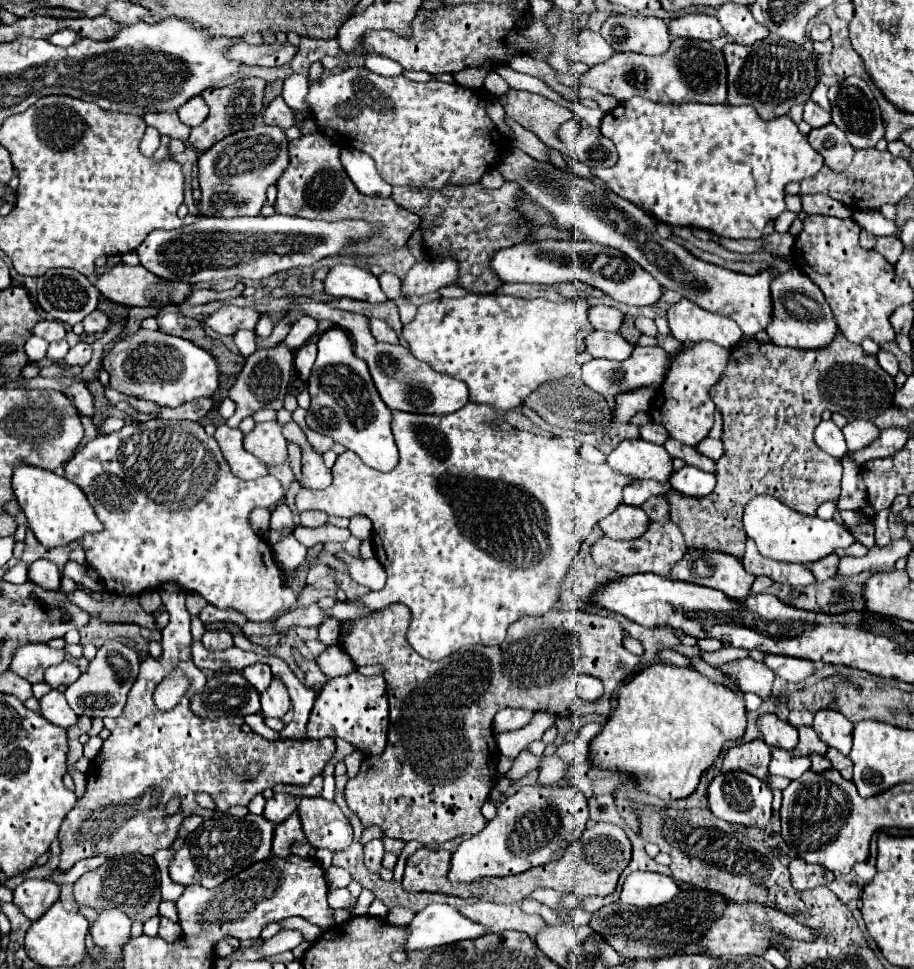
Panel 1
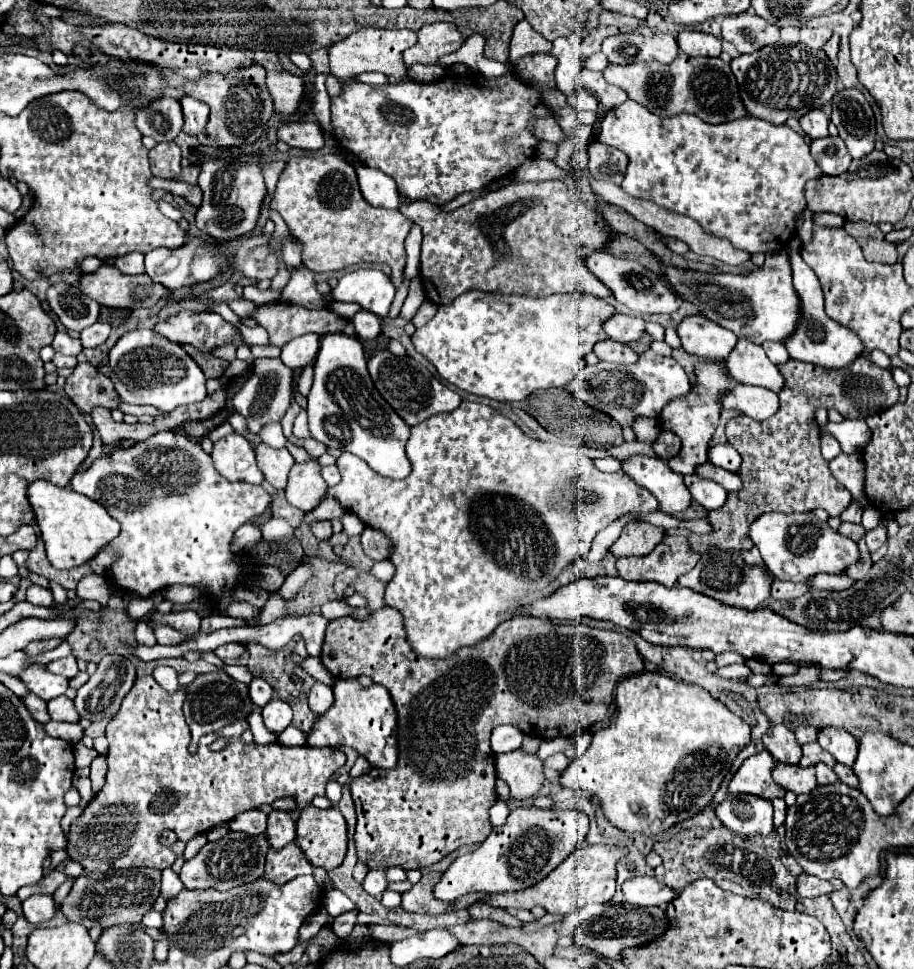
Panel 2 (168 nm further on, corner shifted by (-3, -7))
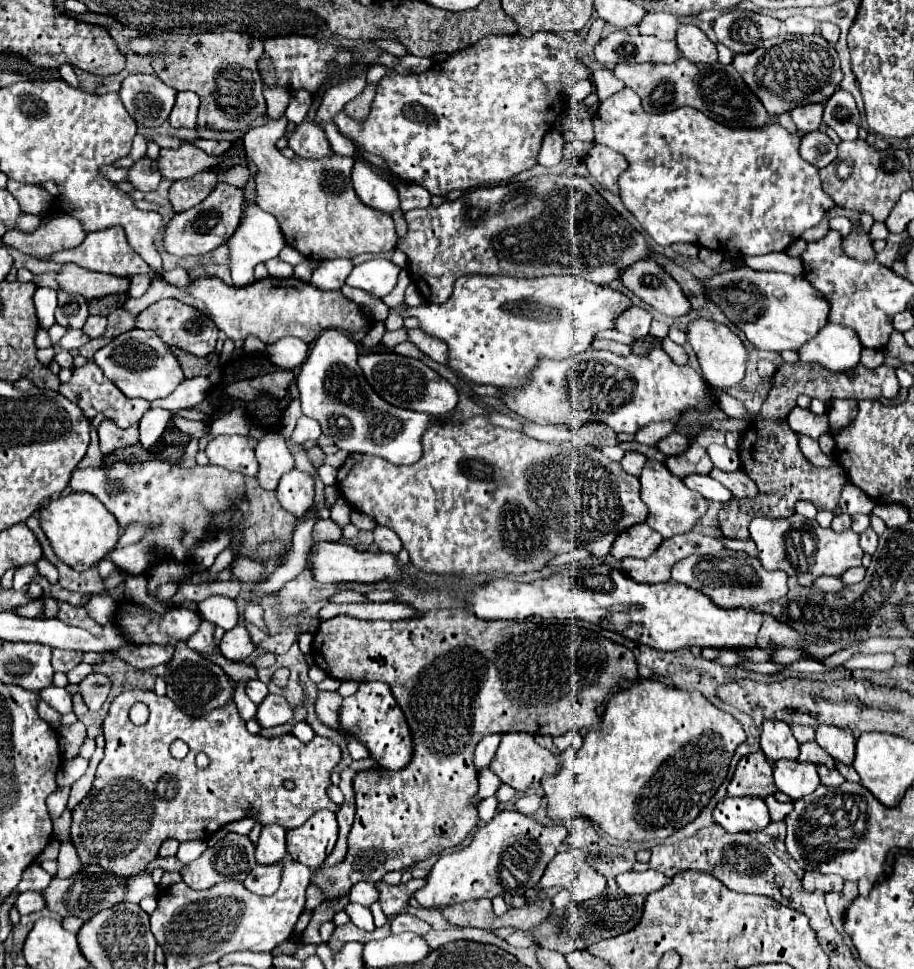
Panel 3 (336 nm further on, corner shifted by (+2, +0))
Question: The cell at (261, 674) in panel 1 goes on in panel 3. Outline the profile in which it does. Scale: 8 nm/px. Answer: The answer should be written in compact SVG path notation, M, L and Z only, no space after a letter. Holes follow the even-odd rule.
M252 680L252 682L246 684L246 694L248 694L248 698L250 698L254 704L260 704L260 702L268 696L268 688L266 688L266 684L260 682L260 680Z

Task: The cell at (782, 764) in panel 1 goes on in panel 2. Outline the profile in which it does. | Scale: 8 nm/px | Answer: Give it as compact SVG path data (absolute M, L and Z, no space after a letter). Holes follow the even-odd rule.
M777 761L773 769L773 779L779 783L783 789L793 791L793 793L809 793L815 789L815 767L801 767L801 765L787 765Z

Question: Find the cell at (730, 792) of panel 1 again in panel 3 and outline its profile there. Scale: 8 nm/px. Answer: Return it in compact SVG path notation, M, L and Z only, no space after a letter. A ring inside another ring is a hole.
M724 798L714 810L714 820L726 832L754 832L770 824L762 798Z

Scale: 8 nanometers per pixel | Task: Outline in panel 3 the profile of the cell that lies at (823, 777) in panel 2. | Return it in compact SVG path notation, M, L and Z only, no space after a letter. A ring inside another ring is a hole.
M818 766L818 774L824 786L840 786L844 782L844 776L838 770L828 770L826 766Z

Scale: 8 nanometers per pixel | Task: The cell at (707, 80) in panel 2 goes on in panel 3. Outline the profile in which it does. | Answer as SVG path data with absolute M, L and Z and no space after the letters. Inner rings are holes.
M678 58L674 64L618 64L614 76L632 88L640 98L646 112L664 114L682 106L692 106L702 110L708 118L730 128L762 128L776 124L778 120L766 114L762 102L746 86L742 76L734 66L724 66L720 62L712 64L694 64L686 58Z

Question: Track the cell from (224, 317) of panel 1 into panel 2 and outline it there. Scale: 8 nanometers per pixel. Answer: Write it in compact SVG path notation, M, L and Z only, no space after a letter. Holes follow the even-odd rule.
M181 311L169 321L159 323L155 331L173 343L189 343L199 351L213 351L215 347L231 343L237 327L217 313Z

